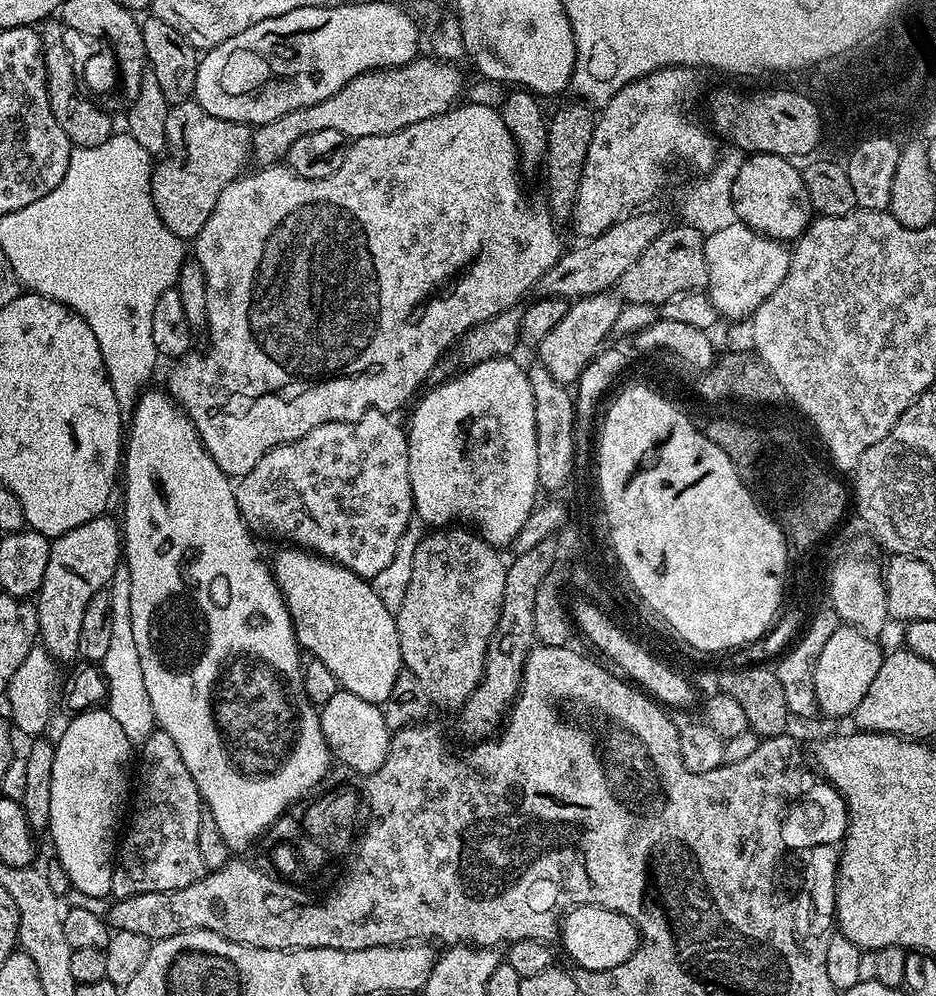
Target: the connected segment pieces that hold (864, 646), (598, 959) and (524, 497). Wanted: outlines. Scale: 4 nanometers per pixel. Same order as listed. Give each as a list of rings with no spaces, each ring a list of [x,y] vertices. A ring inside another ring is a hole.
[[[842,626],[838,630],[834,630],[834,635],[826,641],[822,654],[818,654],[818,666],[814,666],[814,694],[817,709],[821,713],[824,711],[828,716],[848,717],[855,713],[858,702],[862,702],[862,698],[866,698],[866,694],[870,690],[870,682],[874,682],[874,677],[878,675],[878,670],[886,655],[885,649],[880,649],[876,643],[877,641],[873,637],[858,628]]]
[[[582,904],[567,913],[562,920],[564,928],[564,948],[568,951],[570,959],[576,963],[577,969],[585,968],[591,972],[598,970],[610,970],[614,966],[622,966],[634,954],[634,950],[640,945],[640,930],[629,916],[622,915],[616,910],[606,910],[599,904]]]
[[[501,358],[471,365],[461,376],[438,385],[433,392],[425,391],[415,401],[412,425],[406,428],[415,515],[432,524],[428,526],[465,520],[460,522],[471,526],[493,546],[513,543],[523,523],[537,507],[536,492],[540,488],[534,390],[527,371],[523,367],[520,369],[514,361]]]

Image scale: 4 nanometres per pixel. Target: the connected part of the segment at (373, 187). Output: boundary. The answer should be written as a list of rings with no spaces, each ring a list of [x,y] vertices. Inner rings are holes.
[[[464,102],[450,109],[446,114],[438,114],[434,118],[426,118],[426,122],[414,122],[414,126],[406,126],[402,130],[390,133],[389,136],[355,137],[348,144],[348,153],[344,155],[342,166],[338,166],[338,170],[334,170],[334,174],[330,174],[330,178],[311,180],[310,178],[302,178],[297,172],[293,172],[287,166],[264,166],[256,170],[260,172],[250,173],[251,171],[249,171],[247,174],[241,175],[234,182],[230,182],[226,186],[226,190],[222,190],[222,194],[218,198],[218,206],[214,206],[214,214],[210,214],[210,218],[206,218],[206,226],[202,226],[202,230],[196,235],[194,241],[194,247],[196,247],[194,259],[200,263],[202,270],[206,274],[206,314],[208,315],[206,335],[208,335],[209,348],[205,352],[193,350],[187,356],[179,357],[175,361],[176,369],[168,376],[166,391],[183,408],[185,414],[192,419],[200,435],[200,440],[210,454],[210,458],[214,458],[214,462],[218,462],[218,466],[227,476],[230,478],[245,476],[250,470],[254,470],[254,466],[258,466],[260,459],[270,450],[274,450],[280,444],[294,442],[298,438],[302,438],[310,430],[314,430],[314,426],[322,426],[330,422],[350,422],[351,420],[362,418],[362,414],[373,410],[396,414],[396,411],[408,399],[411,401],[421,391],[420,383],[431,374],[432,367],[439,362],[440,352],[446,351],[451,344],[453,347],[460,337],[469,328],[473,328],[475,324],[486,322],[490,318],[502,314],[507,308],[517,307],[521,303],[519,300],[528,291],[531,293],[535,289],[536,284],[542,278],[542,274],[546,274],[546,270],[550,270],[550,266],[554,266],[560,261],[560,257],[566,251],[566,244],[560,241],[560,232],[556,229],[558,227],[557,221],[549,209],[544,206],[536,209],[528,205],[528,200],[524,197],[523,190],[520,189],[520,176],[516,173],[516,167],[519,164],[522,164],[522,160],[518,155],[516,143],[506,122],[500,117],[499,111],[493,106],[482,106],[481,104]]]

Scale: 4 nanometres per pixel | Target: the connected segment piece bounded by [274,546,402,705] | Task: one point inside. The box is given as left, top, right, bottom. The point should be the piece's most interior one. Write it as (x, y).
(337, 615)

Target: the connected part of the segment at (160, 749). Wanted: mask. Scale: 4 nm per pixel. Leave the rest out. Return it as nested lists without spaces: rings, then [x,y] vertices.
[[[159,730],[151,732],[144,743],[139,745],[138,764],[139,760],[140,777],[137,780],[135,777],[134,795],[131,797],[132,817],[129,820],[127,817],[112,866],[111,895],[116,900],[143,892],[182,890],[190,886],[190,882],[199,880],[206,872],[202,853],[198,850],[198,822],[202,811],[200,791],[194,778],[190,778],[190,770],[186,770],[186,762],[182,762],[182,754],[178,754],[178,746],[174,746],[174,738]]]

